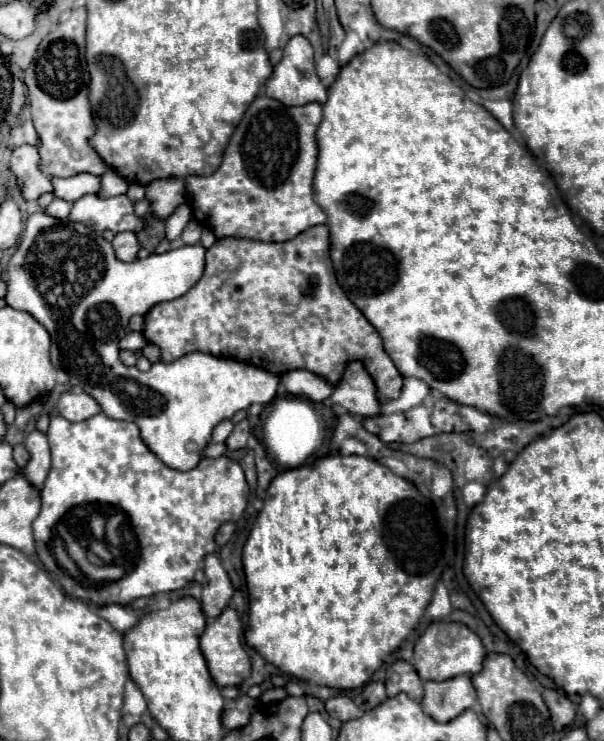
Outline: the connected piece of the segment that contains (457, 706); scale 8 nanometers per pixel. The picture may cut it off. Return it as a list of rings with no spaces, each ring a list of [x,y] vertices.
[[[468,675],[446,681],[426,681],[422,709],[438,723],[448,723],[456,715],[476,705],[476,691]]]

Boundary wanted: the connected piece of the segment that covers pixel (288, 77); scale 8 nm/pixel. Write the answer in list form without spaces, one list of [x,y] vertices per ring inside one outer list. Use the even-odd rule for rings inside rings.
[[[296,35],[288,41],[288,45],[284,47],[282,53],[282,61],[274,67],[274,73],[270,75],[270,79],[266,81],[266,97],[272,97],[288,107],[296,107],[296,105],[306,105],[306,103],[326,103],[326,87],[322,85],[320,77],[316,75],[314,69],[314,49],[310,45],[310,41],[302,35]]]

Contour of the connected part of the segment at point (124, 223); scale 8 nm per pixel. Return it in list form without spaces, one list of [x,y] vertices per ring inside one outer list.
[[[84,195],[72,205],[70,219],[86,223],[95,231],[110,229],[114,233],[120,231],[140,233],[144,229],[144,219],[134,213],[134,201],[130,201],[128,195],[116,197]]]

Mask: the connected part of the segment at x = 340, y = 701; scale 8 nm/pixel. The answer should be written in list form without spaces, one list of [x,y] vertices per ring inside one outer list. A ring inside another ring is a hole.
[[[338,695],[326,701],[326,711],[330,717],[336,717],[340,721],[350,721],[350,719],[358,719],[360,715],[364,715],[364,711],[360,711],[354,701],[346,695]]]

